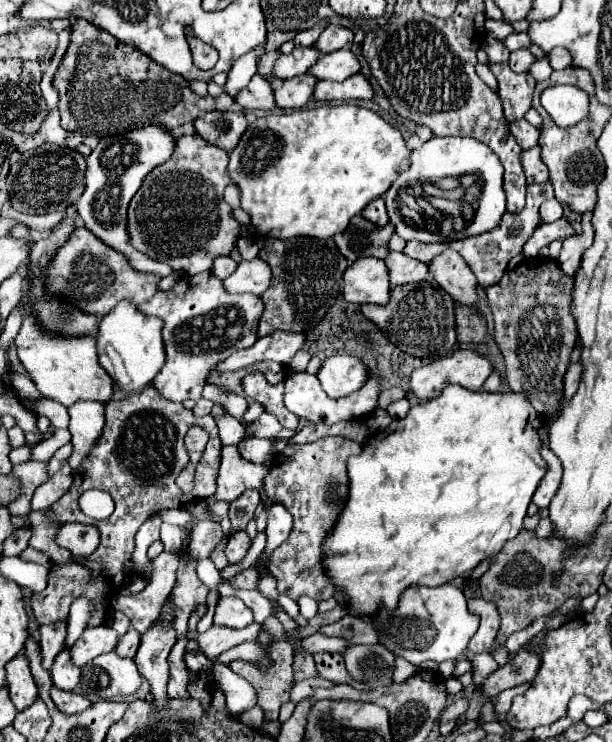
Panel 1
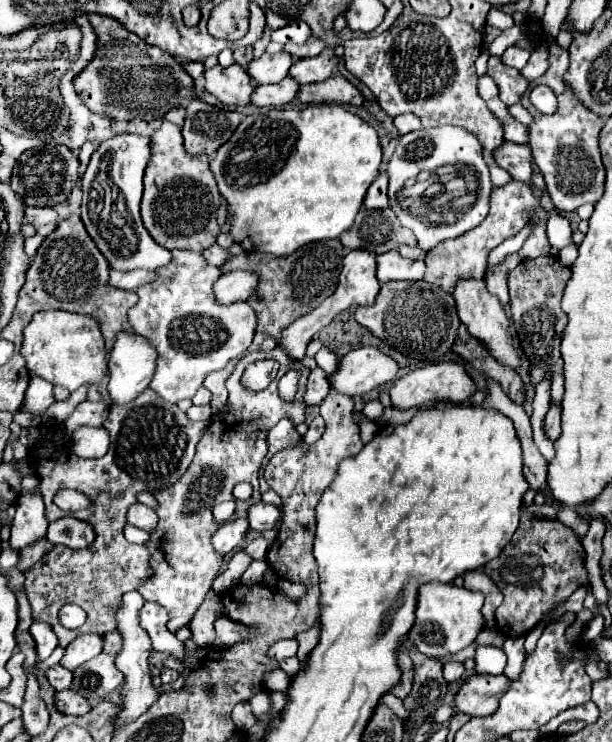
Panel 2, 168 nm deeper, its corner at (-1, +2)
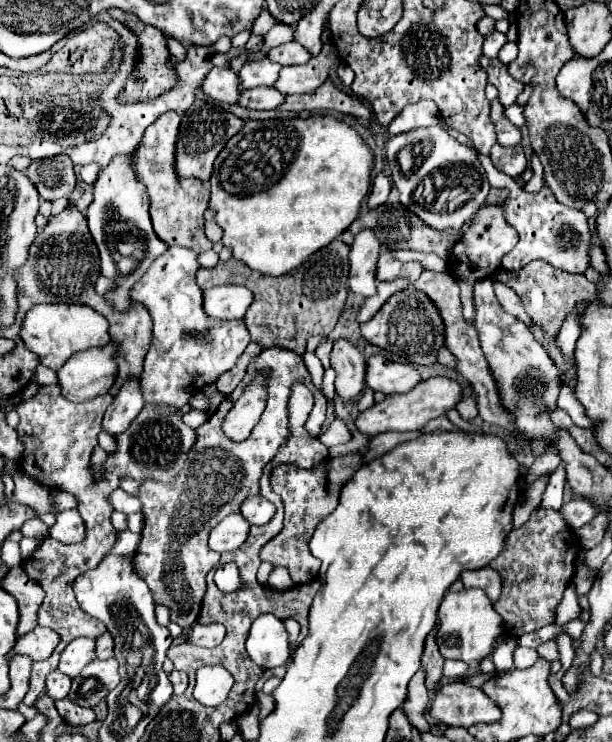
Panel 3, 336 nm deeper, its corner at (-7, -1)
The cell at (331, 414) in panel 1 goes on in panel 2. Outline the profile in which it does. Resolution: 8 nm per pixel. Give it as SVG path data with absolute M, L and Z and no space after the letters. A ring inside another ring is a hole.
M317 367L310 372L307 381L307 391L305 394L305 402L308 406L320 406L325 396L329 393L330 386L327 374Z

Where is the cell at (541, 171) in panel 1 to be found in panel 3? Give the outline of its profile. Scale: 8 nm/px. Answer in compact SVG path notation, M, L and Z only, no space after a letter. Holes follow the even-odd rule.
M493 145L491 149L491 161L493 165L503 171L505 175L517 179L519 175L523 175L523 171L529 167L527 163L527 157L523 153L523 147L521 145L515 145L515 147L503 147L503 145Z

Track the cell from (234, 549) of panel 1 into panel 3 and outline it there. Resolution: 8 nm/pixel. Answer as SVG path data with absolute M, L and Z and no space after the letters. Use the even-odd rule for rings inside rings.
M229 515L221 523L217 523L211 529L209 535L209 547L217 553L225 551L235 551L237 547L243 545L243 539L247 539L249 523L243 519L243 515Z

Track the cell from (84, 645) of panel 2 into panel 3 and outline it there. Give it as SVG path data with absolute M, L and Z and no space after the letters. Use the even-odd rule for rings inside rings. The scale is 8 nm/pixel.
M79 637L75 639L63 653L61 653L61 661L59 661L59 671L75 677L79 675L79 671L91 663L91 659L95 659L95 639L87 639L87 637Z

